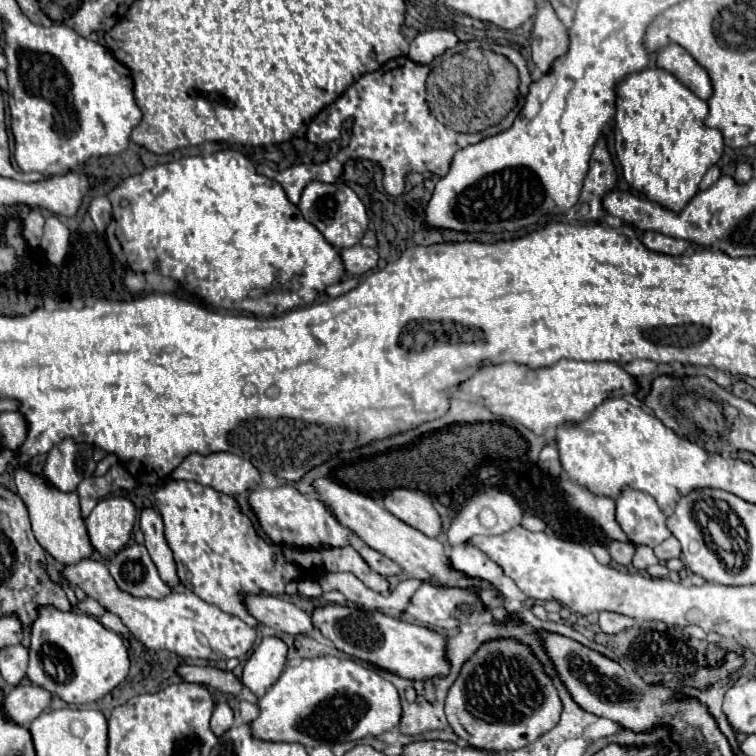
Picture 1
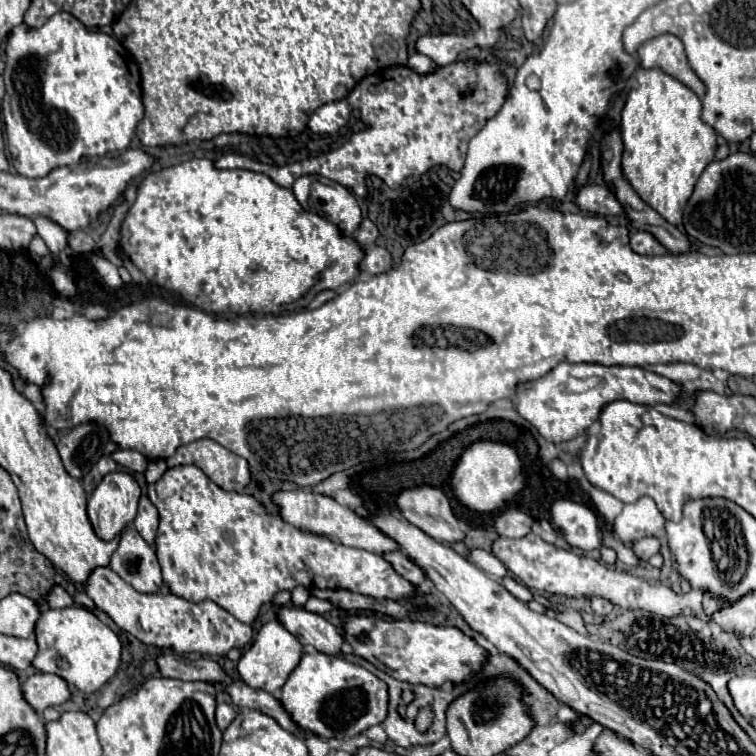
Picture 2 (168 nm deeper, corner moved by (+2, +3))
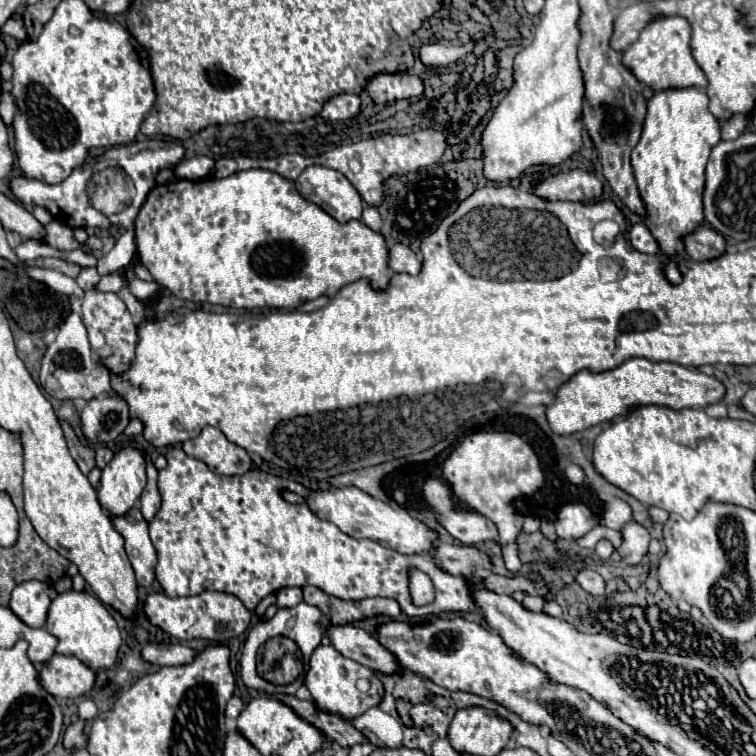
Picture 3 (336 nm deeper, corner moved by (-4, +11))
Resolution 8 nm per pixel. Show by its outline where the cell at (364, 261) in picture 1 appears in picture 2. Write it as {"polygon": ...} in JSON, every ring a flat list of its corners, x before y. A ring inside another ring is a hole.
{"polygon":[[377,245,363,247,363,259,359,263,359,269,363,273,377,275,377,273,387,271,389,267,391,267,391,255,383,247,377,247]]}

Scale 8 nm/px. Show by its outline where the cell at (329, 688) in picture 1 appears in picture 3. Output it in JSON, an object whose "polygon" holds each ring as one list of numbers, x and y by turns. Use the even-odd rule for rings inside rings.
{"polygon":[[321,645,315,649,311,663,309,663,307,677,305,677,305,687,311,691,319,709,329,711,329,713,339,713,343,719,353,719,353,717,365,713,369,707,379,705,379,701,383,697,383,685,377,679,377,675,371,669,343,657,333,645],[357,679,367,679,371,683,369,691,361,693,355,687]]}

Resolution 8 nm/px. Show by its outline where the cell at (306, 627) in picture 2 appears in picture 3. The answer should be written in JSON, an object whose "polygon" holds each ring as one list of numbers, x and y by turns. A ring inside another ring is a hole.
{"polygon":[[331,625,329,637,333,647,347,659,369,667,371,671,379,673,403,673,397,657,387,651,373,635,355,627,355,625]]}

